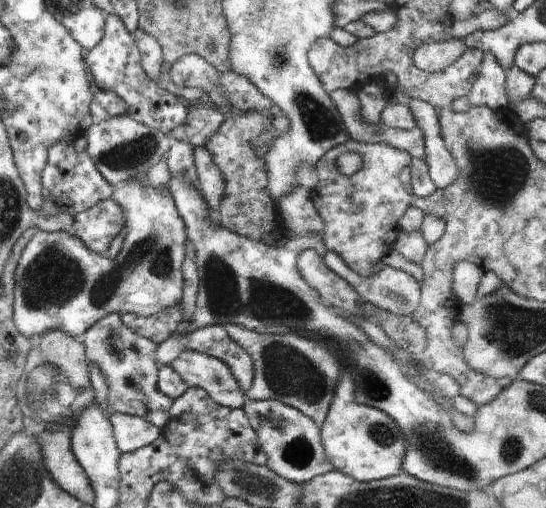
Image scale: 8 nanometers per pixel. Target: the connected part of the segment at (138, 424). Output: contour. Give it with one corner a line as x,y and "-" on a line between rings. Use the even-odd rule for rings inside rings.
112,412
109,418
112,434
121,453
132,452
152,444
161,435
161,429
142,417

